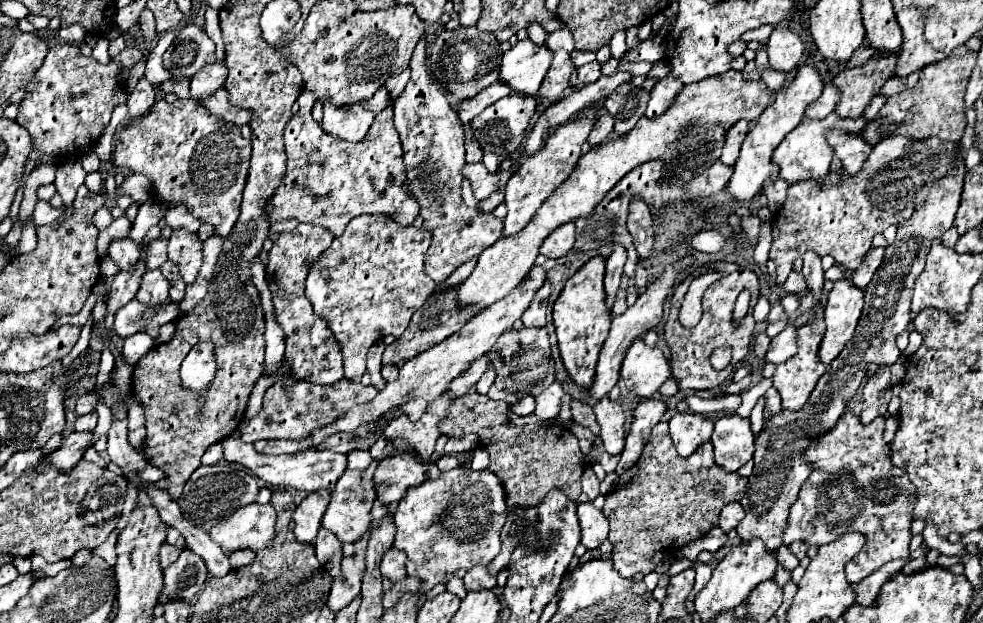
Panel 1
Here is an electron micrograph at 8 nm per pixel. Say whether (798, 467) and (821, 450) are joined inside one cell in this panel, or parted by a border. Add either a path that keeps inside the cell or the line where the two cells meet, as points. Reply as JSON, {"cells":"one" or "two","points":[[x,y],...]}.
{"cells":"two","points":[[811,474],[812,462],[805,460],[805,450],[813,442],[816,442],[816,439],[831,431],[846,411]]}

